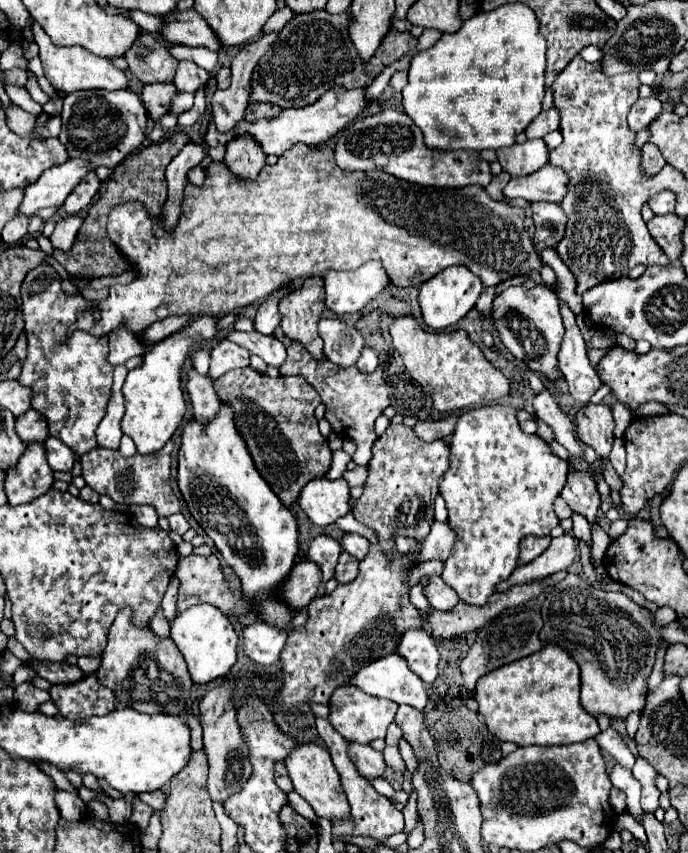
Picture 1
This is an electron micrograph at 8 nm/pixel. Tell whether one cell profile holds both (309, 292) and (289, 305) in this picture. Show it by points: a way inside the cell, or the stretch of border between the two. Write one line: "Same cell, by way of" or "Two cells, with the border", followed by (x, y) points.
Same cell, by way of (290, 306)

